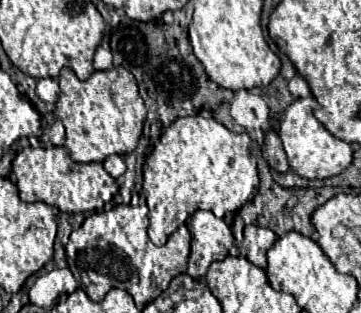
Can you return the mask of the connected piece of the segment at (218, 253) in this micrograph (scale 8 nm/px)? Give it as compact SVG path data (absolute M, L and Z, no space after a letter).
M196 211L186 227L192 235L192 251L186 273L192 279L200 279L206 275L210 263L228 257L234 245L234 235L231 227L223 219L214 217L210 211Z

